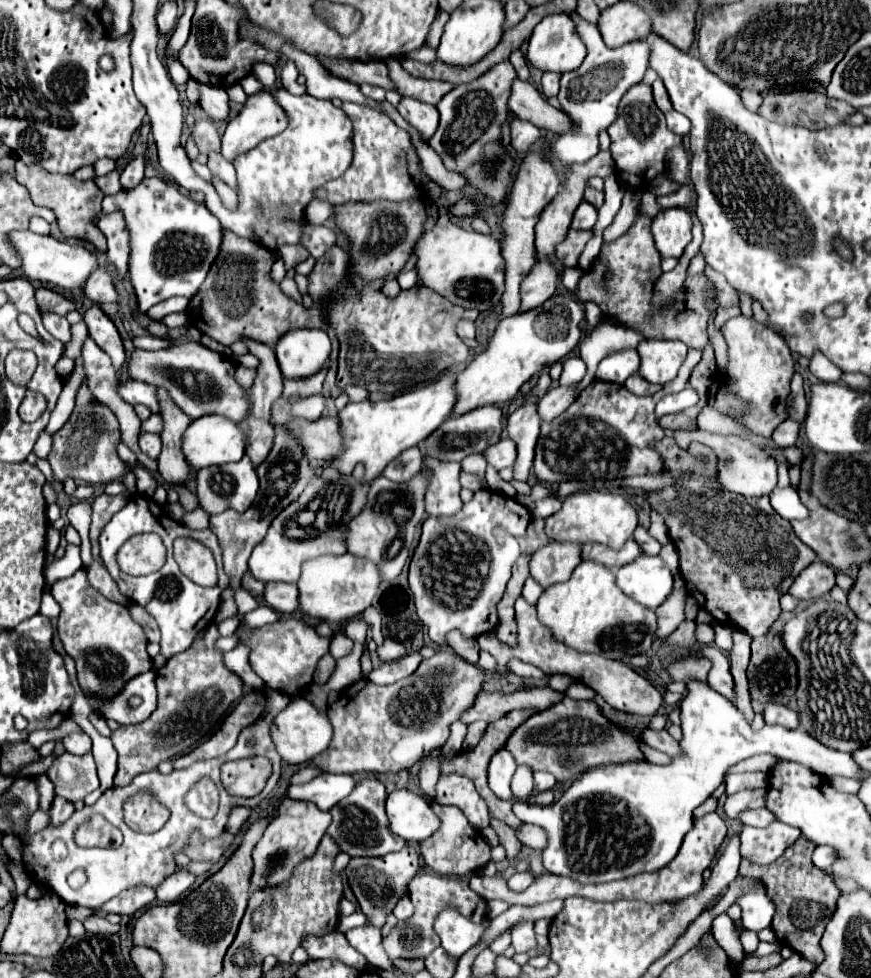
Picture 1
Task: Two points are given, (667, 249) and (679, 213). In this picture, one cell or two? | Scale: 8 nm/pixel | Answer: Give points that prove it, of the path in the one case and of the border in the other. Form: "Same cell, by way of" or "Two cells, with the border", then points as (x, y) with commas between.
Same cell, by way of (673, 231)

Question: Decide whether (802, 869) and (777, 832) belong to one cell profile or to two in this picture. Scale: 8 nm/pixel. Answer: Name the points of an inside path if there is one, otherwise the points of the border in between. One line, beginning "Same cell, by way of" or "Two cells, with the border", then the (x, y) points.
Two cells, with the border (742, 859), (749, 858), (752, 862), (760, 865), (770, 864), (777, 860), (779, 856), (782, 856), (783, 852), (802, 835)

